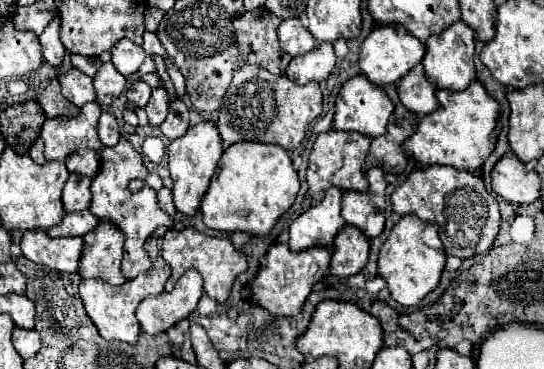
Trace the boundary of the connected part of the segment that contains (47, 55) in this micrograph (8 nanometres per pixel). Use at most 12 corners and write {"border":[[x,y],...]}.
{"border":[[56,16],[40,34],[42,56],[58,66],[64,56],[60,18]]}

